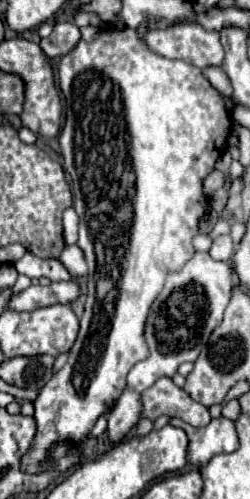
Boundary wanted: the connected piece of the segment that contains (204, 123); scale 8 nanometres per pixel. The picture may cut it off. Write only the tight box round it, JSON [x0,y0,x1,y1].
[22,28,232,472]

